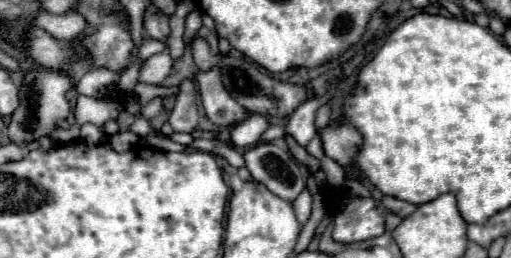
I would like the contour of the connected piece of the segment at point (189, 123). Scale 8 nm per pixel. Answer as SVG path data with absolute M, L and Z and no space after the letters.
M184 80L180 84L180 94L174 110L170 112L168 122L172 124L174 132L192 132L198 122L196 114L196 84L194 80Z

